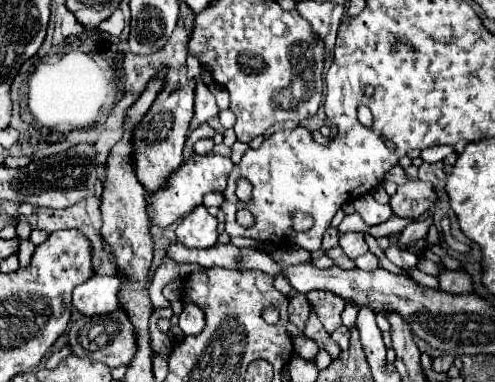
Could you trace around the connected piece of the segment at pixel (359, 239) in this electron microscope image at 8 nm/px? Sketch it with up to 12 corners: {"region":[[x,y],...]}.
{"region":[[360,232],[340,234],[344,254],[356,260],[368,252],[364,234]]}

